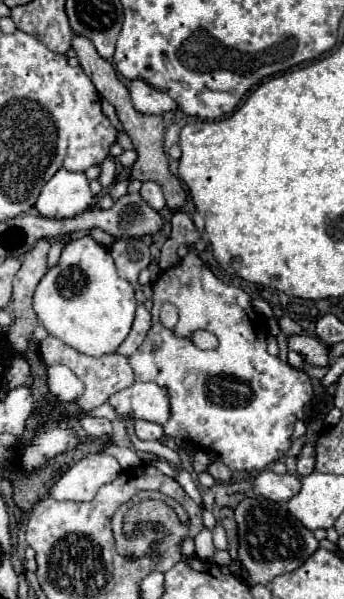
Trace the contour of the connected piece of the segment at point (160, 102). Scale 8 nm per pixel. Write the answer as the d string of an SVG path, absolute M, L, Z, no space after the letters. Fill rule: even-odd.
M133 80L129 86L129 92L131 92L131 102L135 110L141 114L163 114L169 110L177 110L177 104L169 94L151 88L143 80Z

